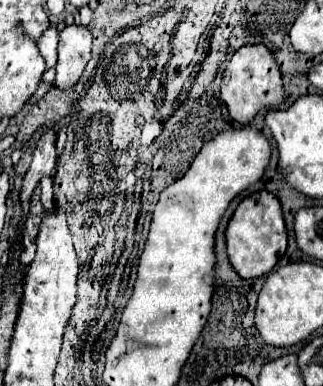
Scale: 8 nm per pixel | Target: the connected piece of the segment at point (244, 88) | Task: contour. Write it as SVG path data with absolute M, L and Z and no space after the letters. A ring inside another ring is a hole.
M243 45L235 51L231 61L227 63L223 71L223 83L221 83L221 99L229 107L229 115L233 121L247 125L251 119L263 109L263 107L277 107L285 101L283 91L283 79L281 69L273 57L273 53L263 45Z

